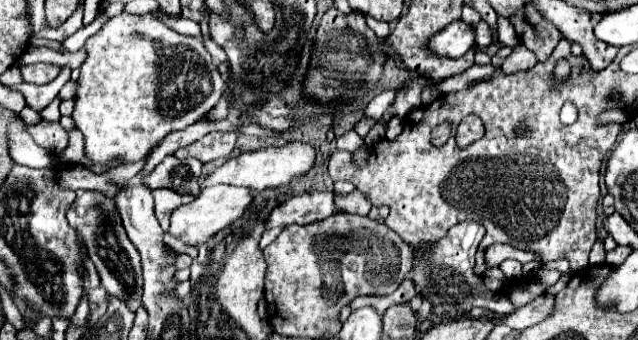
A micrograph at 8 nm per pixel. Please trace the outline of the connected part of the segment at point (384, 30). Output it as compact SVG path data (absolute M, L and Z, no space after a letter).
M368 17L368 25L370 25L370 29L372 29L380 39L384 39L384 37L390 35L390 25L388 25L386 21L376 21L374 17Z

